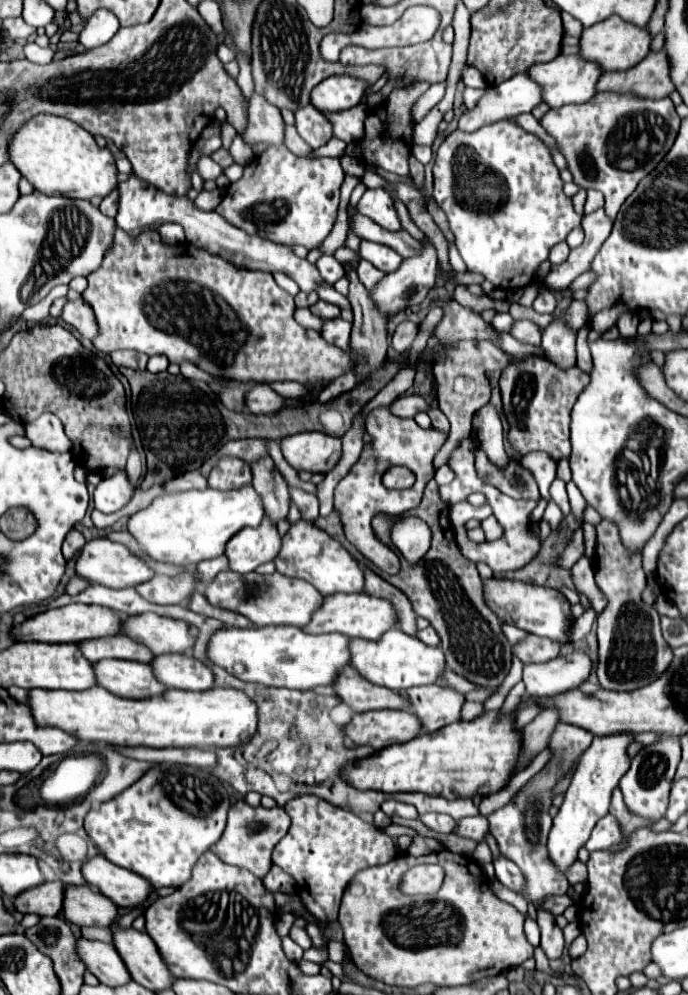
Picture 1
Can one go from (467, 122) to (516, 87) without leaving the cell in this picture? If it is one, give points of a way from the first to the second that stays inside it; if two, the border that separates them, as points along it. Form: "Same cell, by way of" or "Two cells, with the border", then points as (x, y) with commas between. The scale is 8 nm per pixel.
Same cell, by way of (496, 106)

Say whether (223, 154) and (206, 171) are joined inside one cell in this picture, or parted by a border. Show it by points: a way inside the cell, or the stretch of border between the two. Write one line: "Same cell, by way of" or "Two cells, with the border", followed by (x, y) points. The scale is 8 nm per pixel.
Two cells, with the border (209, 156), (209, 158), (212, 158), (218, 165), (221, 165), (225, 169)

